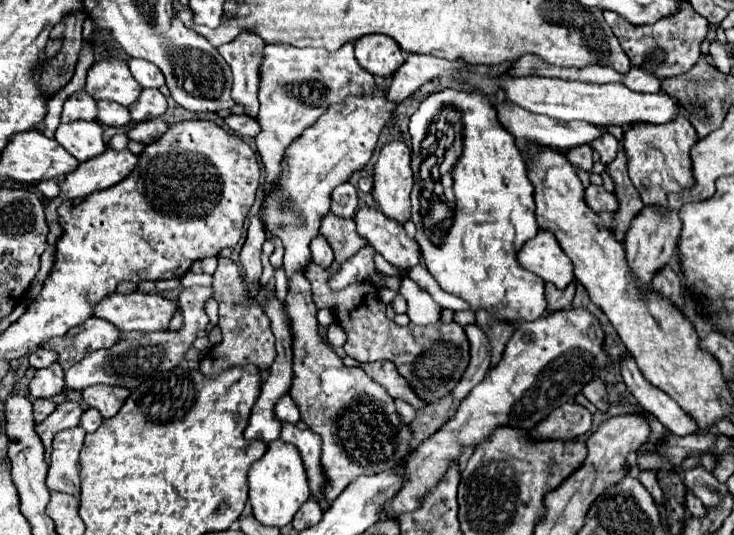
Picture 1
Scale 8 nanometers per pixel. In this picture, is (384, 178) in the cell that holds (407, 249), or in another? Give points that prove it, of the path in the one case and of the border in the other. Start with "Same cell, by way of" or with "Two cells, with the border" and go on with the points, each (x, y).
Two cells, with the border (379, 207), (380, 210), (387, 217), (390, 217), (391, 219), (394, 219), (395, 221), (398, 221), (399, 223), (403, 224)

